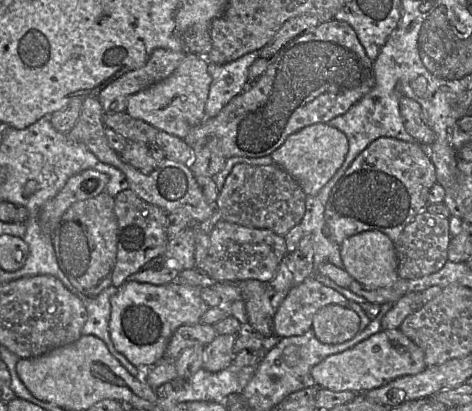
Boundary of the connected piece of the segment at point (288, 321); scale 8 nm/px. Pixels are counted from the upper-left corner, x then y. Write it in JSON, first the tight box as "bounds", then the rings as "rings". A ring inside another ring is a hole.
{"bounds":[273,275,349,338],"rings":[[[313,275],[307,277],[302,283],[292,286],[278,307],[273,318],[274,334],[279,338],[303,335],[312,327],[315,314],[330,304],[347,307],[349,300],[338,291],[323,285]]]}

